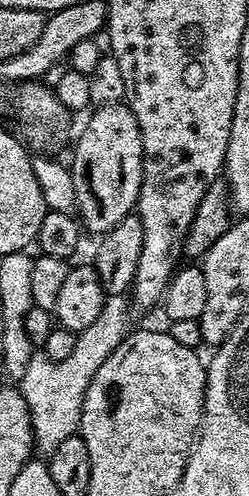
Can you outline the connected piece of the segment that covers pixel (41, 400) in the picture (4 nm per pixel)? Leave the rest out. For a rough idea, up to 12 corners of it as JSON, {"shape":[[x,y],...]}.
{"shape":[[111,296],[74,353],[34,353],[18,386],[37,448],[79,432],[84,398],[133,330]]}

